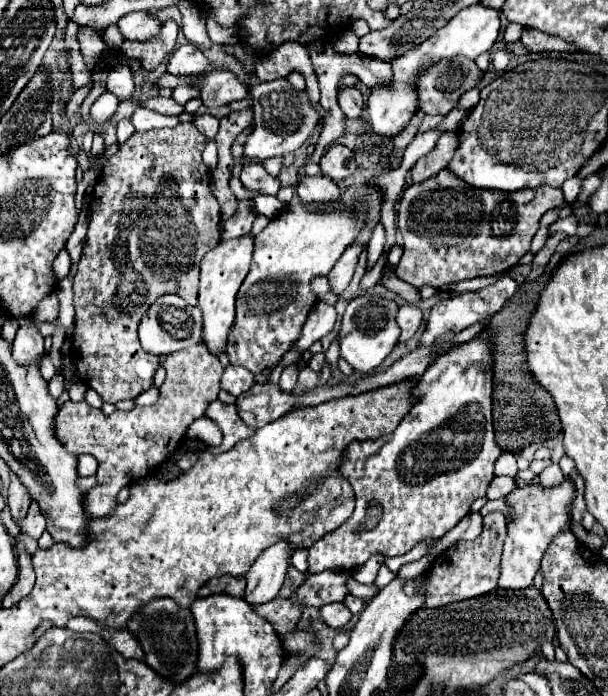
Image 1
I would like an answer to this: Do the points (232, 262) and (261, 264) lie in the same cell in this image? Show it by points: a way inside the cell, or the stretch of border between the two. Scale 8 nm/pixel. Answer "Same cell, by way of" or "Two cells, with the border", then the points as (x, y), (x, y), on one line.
Two cells, with the border (228, 342), (235, 323), (236, 297), (246, 275), (251, 269), (254, 248), (253, 236)

